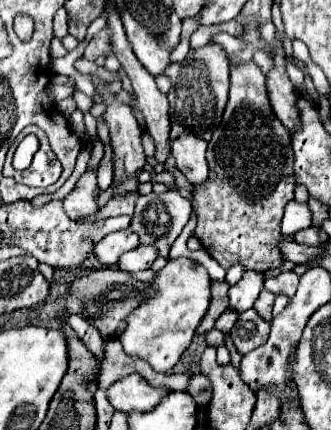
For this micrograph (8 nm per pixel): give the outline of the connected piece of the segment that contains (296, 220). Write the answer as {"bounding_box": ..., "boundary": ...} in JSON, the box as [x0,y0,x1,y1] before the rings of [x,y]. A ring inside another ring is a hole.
{"bounding_box":[285,201,311,235],"boundary":[[[289,201],[285,207],[285,235],[293,235],[311,225],[311,211],[307,203]]]}

